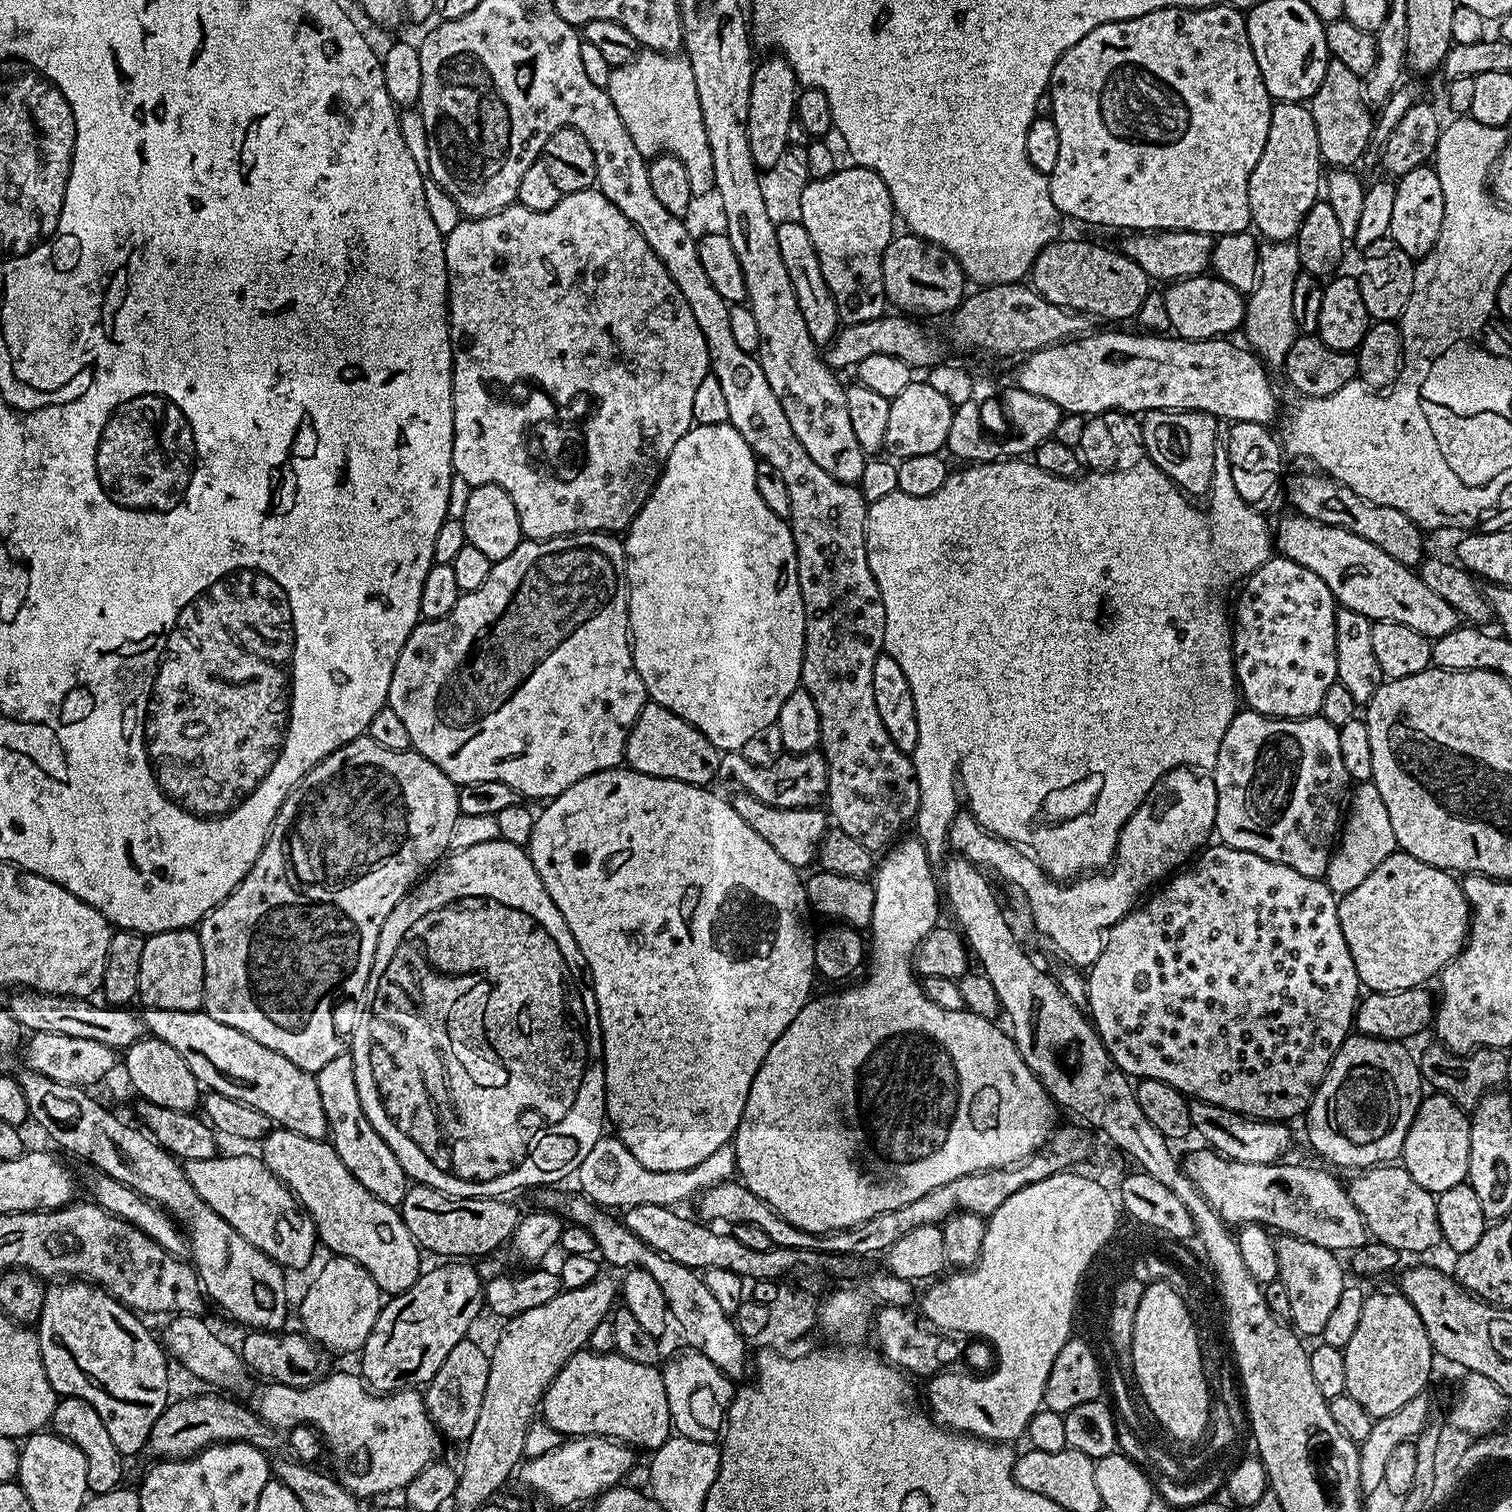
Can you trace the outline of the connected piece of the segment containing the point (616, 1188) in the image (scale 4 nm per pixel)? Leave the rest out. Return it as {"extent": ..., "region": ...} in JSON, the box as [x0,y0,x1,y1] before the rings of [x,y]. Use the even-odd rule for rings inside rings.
{"extent":[578,1134,736,1210],"region":[[[604,1134],[598,1142],[594,1142],[594,1150],[586,1154],[578,1173],[580,1179],[579,1191],[594,1204],[605,1210],[623,1210],[634,1206],[680,1206],[683,1200],[699,1197],[707,1188],[716,1187],[722,1180],[733,1179],[736,1172],[736,1149],[725,1146],[714,1150],[706,1158],[706,1162],[698,1162],[690,1170],[677,1172],[659,1172],[646,1170],[630,1150],[615,1135]],[[617,1208],[617,1209],[616,1209]]]}

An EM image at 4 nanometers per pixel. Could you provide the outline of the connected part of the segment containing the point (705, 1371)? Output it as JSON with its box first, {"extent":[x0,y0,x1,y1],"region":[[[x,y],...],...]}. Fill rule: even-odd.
{"extent":[662,1346,735,1443],"region":[[[682,1346],[662,1368],[663,1385],[670,1405],[670,1414],[675,1433],[691,1441],[717,1443],[726,1424],[727,1409],[735,1395],[735,1383],[705,1355],[693,1348]]]}

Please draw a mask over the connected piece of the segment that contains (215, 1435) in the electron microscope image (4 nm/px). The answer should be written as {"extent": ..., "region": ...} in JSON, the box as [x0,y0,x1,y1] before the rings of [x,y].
{"extent":[147,1395,277,1460],"region":[[[223,1395],[184,1396],[181,1400],[173,1399],[162,1410],[158,1422],[150,1430],[147,1455],[170,1460],[187,1460],[204,1448],[214,1444],[253,1444],[255,1448],[269,1450],[276,1444],[277,1429],[268,1427],[247,1403],[239,1404],[236,1400],[223,1400]]]}

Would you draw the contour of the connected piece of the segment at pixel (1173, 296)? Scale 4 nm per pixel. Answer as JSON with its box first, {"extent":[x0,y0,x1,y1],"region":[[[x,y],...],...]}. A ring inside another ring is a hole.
{"extent":[1162,274,1245,340],"region":[[[1205,274],[1174,280],[1163,289],[1162,295],[1170,318],[1170,329],[1181,340],[1214,340],[1227,337],[1244,322],[1245,293],[1234,290],[1230,282],[1222,282],[1215,274]]]}

